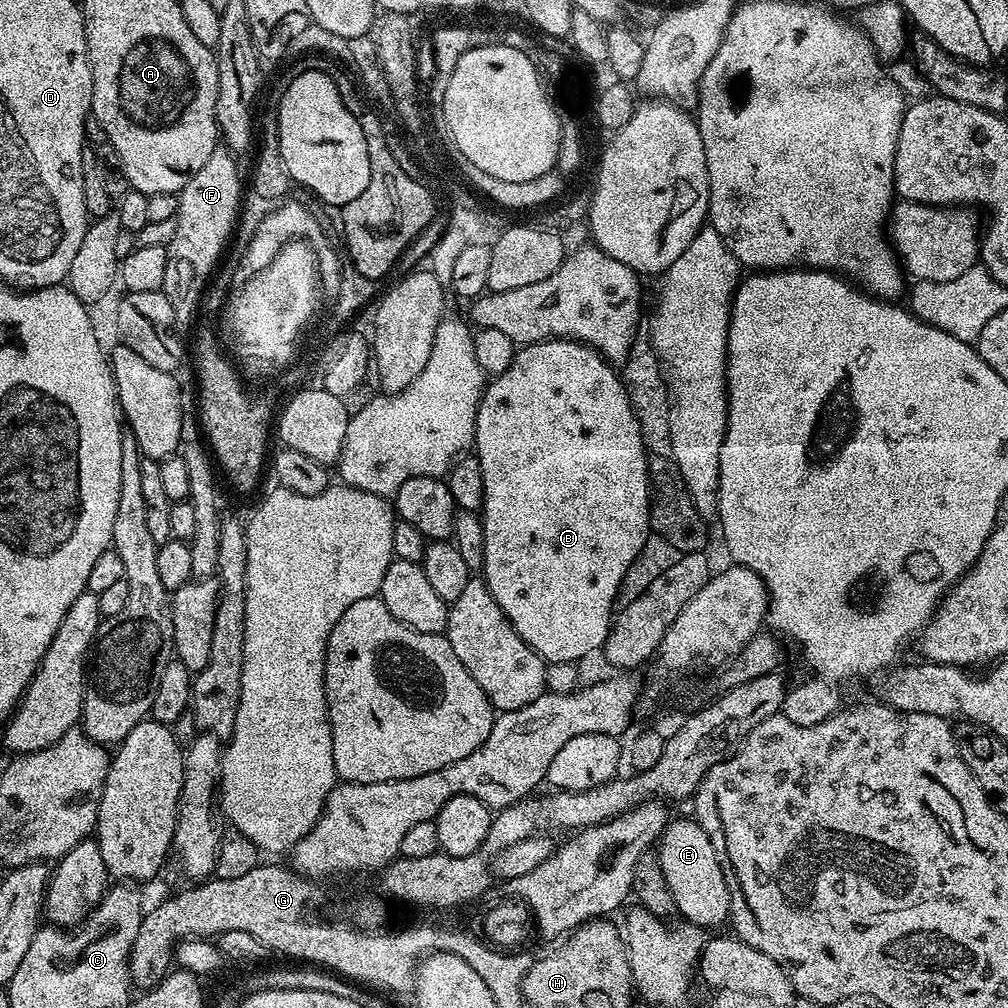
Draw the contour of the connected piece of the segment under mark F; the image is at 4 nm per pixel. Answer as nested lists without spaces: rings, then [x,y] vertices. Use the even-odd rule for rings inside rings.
[[[218,146],[214,154],[206,158],[202,170],[198,170],[178,194],[176,229],[174,238],[170,238],[166,246],[166,278],[162,289],[170,306],[174,306],[177,321],[185,322],[195,314],[200,295],[208,284],[208,275],[215,270],[228,240],[230,244],[233,239],[242,203],[240,168],[236,160],[227,147]]]

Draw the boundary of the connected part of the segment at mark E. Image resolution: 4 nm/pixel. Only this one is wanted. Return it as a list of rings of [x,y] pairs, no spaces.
[[[673,819],[660,836],[658,855],[662,862],[662,875],[666,877],[666,886],[670,886],[670,894],[674,894],[676,911],[687,923],[711,930],[729,919],[730,890],[727,889],[726,878],[723,876],[722,856],[715,852],[713,843],[696,820]]]

